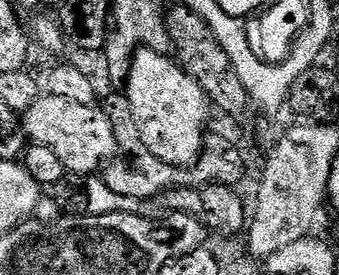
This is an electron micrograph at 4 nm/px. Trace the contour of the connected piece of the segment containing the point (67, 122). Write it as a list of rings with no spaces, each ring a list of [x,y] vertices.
[[[48,93],[40,96],[23,114],[24,134],[34,145],[53,150],[65,172],[91,176],[101,170],[102,163],[107,164],[113,158],[111,155],[114,152],[113,144],[102,141],[101,135],[96,133],[96,110],[95,106],[77,105]]]

